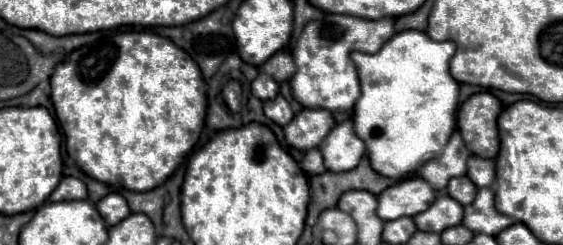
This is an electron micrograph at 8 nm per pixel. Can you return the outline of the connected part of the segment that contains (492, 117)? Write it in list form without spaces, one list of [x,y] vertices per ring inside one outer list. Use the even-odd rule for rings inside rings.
[[[492,93],[472,95],[458,111],[458,129],[468,145],[470,153],[494,159],[500,149],[496,119],[502,111],[502,103]]]

